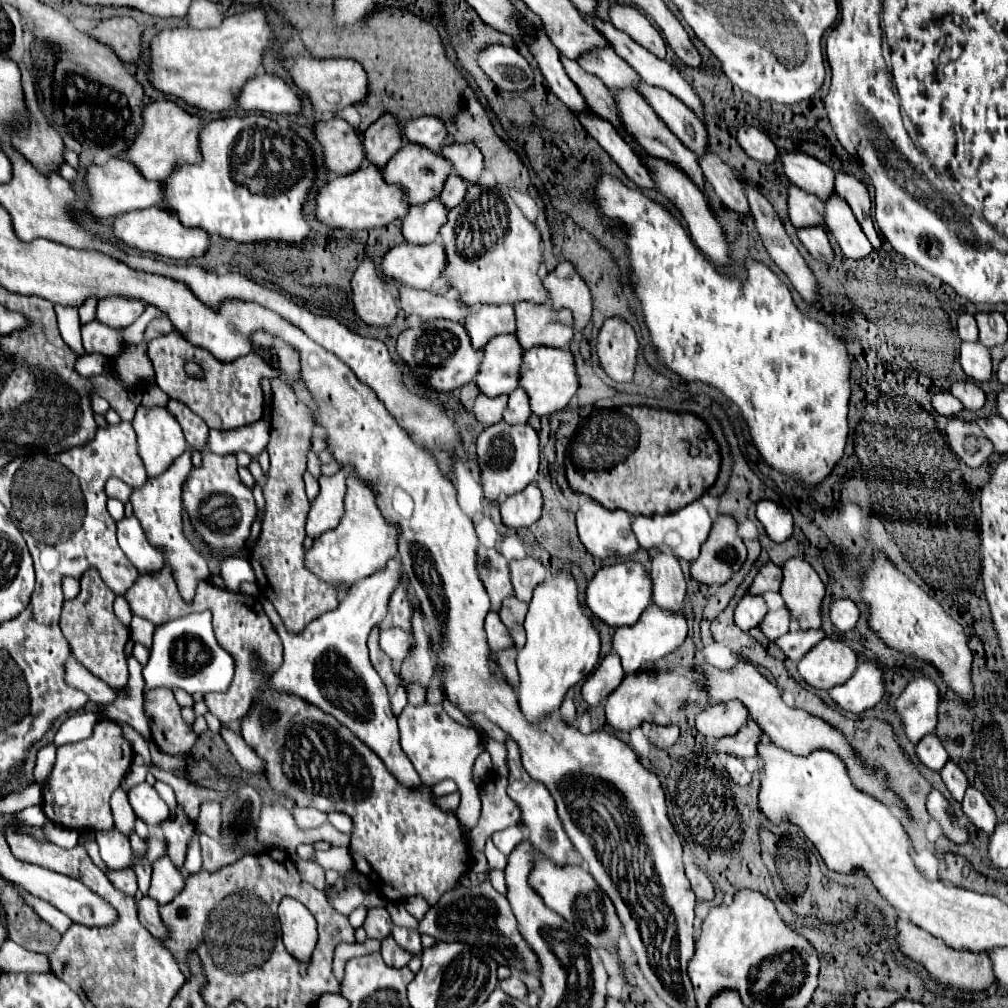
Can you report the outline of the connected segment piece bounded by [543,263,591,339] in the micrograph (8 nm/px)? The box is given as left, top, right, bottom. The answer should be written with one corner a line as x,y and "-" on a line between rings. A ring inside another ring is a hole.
559,263
545,279
543,287
549,293
553,309
569,309
573,313
575,339
581,339
583,329
591,321
591,293
571,263

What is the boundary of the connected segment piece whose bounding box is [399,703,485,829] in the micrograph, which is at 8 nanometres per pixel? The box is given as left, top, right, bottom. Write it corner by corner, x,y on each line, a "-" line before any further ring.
429,703
419,707
407,705
399,717
399,733
401,733
401,747
411,759
413,767
417,769
423,785
433,787
443,779
453,779
457,783
461,793
461,805
457,809
457,817
467,829
473,829
479,821
481,801
471,771
475,759
485,751
479,733
471,727
453,721
441,705
429,705

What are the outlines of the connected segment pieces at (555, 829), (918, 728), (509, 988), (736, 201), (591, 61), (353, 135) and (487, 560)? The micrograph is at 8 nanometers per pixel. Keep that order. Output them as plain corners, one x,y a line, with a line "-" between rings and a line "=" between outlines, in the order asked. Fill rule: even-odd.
511,737
505,741
505,747
507,747
507,767
509,767
509,789
507,789
507,793
517,803
517,807
521,809
521,823
529,829
529,843
533,845
535,853
551,859
555,865
559,865
559,867
569,865
567,853
573,849
573,845
571,845
565,829
563,829
561,819
557,817
555,801
553,801
551,793
547,791
547,787
543,787
543,783
531,779
529,773
523,769
519,749
=
929,677
913,679
895,701
893,709
903,723
905,737
917,745
937,725
939,689
=
511,975
511,977
507,977
507,979
501,979
499,981
499,987
507,993
507,995
511,995
511,997
515,997
515,999
527,999
527,987
523,985
523,981
517,977
517,975
=
707,151
703,157
697,159
699,167
703,171
703,177
713,185
715,193
719,195
719,199
723,201
725,207
747,215
749,213
749,205
747,205
747,197
743,195
743,187
737,181
733,169
729,165
725,165
715,153
=
591,49
583,55
579,55
579,65
599,77
607,87
631,87
641,81
639,75
625,63
621,57
615,55
613,49
=
341,117
313,123
313,135
323,149
323,167
327,173
349,175
363,165
361,135
=
479,547
477,549
477,573
491,599
491,611
501,609
501,601
513,595
509,565
497,549

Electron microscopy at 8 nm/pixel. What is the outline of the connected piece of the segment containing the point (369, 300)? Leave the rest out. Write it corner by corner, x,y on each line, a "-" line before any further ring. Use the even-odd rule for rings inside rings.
363,259
363,265
357,267
353,279
351,279
351,289
353,289
353,311
355,315
365,323
365,325
371,325
371,327
389,327
395,317
397,317
397,301
391,293
385,291
385,281
377,275
375,271
375,265
371,259

